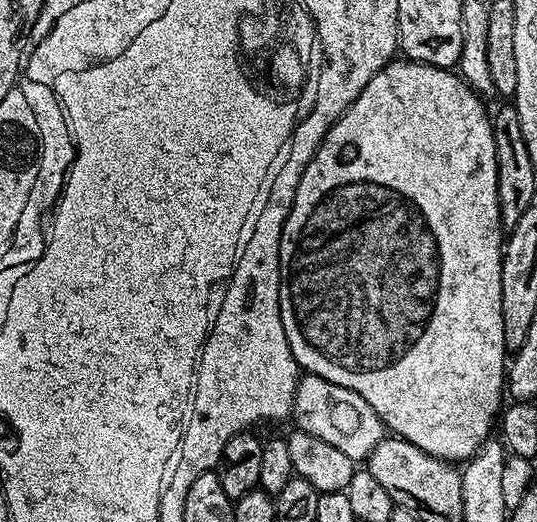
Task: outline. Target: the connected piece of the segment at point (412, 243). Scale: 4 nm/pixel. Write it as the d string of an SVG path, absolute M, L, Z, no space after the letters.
M395 58L395 59L393 59L393 60L391 60L391 61L390 61L390 63L389 63L389 64L386 64L386 65L384 65L384 67L383 67L383 68L382 68L382 69L381 69L381 70L380 70L380 71L378 71L378 72L377 72L377 74L375 74L375 76L374 76L374 77L373 77L373 78L372 78L372 82L368 82L368 86L364 86L364 90L363 90L363 91L362 91L362 93L360 93L360 94L359 94L359 95L358 95L358 97L356 97L356 99L354 99L354 101L352 101L352 103L350 103L350 107L349 107L349 108L347 108L347 109L346 109L346 112L345 112L345 114L343 114L343 115L342 115L342 116L341 116L341 117L340 117L340 118L339 118L339 120L337 120L337 121L336 121L336 122L335 122L335 124L333 124L333 125L332 125L332 126L331 126L331 128L330 128L330 129L329 129L329 130L328 130L328 134L327 134L327 135L326 135L326 136L325 136L325 137L324 137L324 138L323 138L323 140L322 140L322 141L321 141L321 142L320 142L320 146L319 146L319 147L318 147L318 148L317 148L317 150L316 150L316 151L314 151L314 157L313 157L313 158L311 158L311 160L310 160L310 161L309 161L309 162L308 162L308 166L307 166L307 167L306 167L306 169L304 169L304 171L302 171L302 177L301 177L301 178L300 178L300 182L299 182L299 183L298 183L298 185L297 185L297 186L296 186L296 198L295 198L295 199L294 199L294 201L293 201L293 202L292 202L292 206L291 206L291 207L290 207L290 212L289 212L289 213L288 213L288 215L287 215L287 216L286 216L286 217L284 217L284 219L283 219L283 222L282 222L282 237L281 237L281 238L280 238L280 298L279 298L279 299L278 299L278 301L279 301L279 302L280 302L280 322L284 322L284 334L285 334L285 335L286 335L286 337L287 337L287 338L288 338L288 346L289 346L289 347L290 347L290 349L291 349L291 350L292 350L292 354L293 354L293 355L294 355L294 361L295 361L295 362L296 362L296 363L298 363L298 367L299 367L299 369L301 369L301 371L302 371L302 372L303 372L303 373L306 373L306 374L309 374L309 375L312 375L312 376L319 376L319 377L320 377L320 378L324 378L324 379L325 379L325 380L327 380L327 381L328 381L328 382L332 382L332 383L333 383L333 384L335 384L335 385L336 385L336 386L344 386L344 387L345 387L345 388L347 388L347 389L348 389L348 390L352 390L352 391L353 391L353 392L355 392L355 393L356 393L356 394L360 394L360 398L364 398L364 402L368 402L368 406L372 406L372 410L373 410L373 411L374 411L374 413L375 413L375 414L376 414L376 415L377 415L377 416L379 416L379 417L380 417L380 419L382 419L382 422L383 422L383 425L385 425L385 427L386 427L386 428L387 428L387 429L389 429L389 431L390 431L390 432L391 432L391 433L393 433L393 435L396 435L396 436L399 436L399 438L400 438L400 439L401 439L401 440L407 440L407 441L408 441L408 442L412 442L412 446L416 446L416 447L417 447L417 448L419 448L419 449L420 449L420 450L424 450L424 451L425 451L425 452L427 452L427 454L429 454L429 456L435 456L435 457L436 457L436 458L440 458L440 459L441 459L441 460L448 460L448 461L451 461L451 462L465 462L465 461L467 461L467 460L469 460L469 459L470 459L470 457L471 457L471 456L473 456L473 455L474 455L474 452L475 452L475 450L477 450L477 448L478 448L478 447L479 447L479 446L480 446L480 445L481 445L481 444L482 444L482 443L483 443L483 442L484 442L484 441L486 441L486 440L488 440L488 439L491 439L491 436L492 436L492 433L493 433L493 432L494 432L494 431L495 431L495 428L496 428L496 421L497 421L497 420L498 420L498 419L499 419L499 416L500 416L500 409L501 409L501 408L502 408L502 407L503 407L503 404L504 404L504 385L505 385L505 383L506 383L506 370L507 370L507 367L508 367L508 353L507 353L507 351L506 351L506 347L505 347L505 346L504 346L504 314L500 314L500 274L501 274L501 273L502 273L502 249L503 249L503 247L504 247L504 234L503 234L503 232L502 232L502 233L501 233L501 232L500 232L500 230L502 230L502 223L501 223L501 216L500 216L500 214L499 214L499 206L498 206L498 191L497 191L497 190L496 190L496 142L495 142L495 141L494 141L494 125L493 125L493 123L492 123L492 116L491 116L491 113L490 113L490 112L489 112L489 111L488 111L488 112L487 112L487 113L486 113L486 108L485 108L485 106L484 106L484 105L482 105L482 100L483 100L483 97L482 97L482 96L481 96L481 95L479 95L479 93L477 93L477 92L474 92L474 91L473 91L473 90L471 90L471 88L469 88L469 86L467 86L467 84L466 84L466 82L465 82L465 80L463 80L463 79L462 79L462 77L461 77L461 75L458 75L458 74L455 74L455 73L454 73L454 72L453 72L453 71L450 71L450 70L447 70L447 69L444 69L444 68L437 68L437 67L436 67L436 66L432 66L432 65L431 65L431 64L418 64L418 63L417 63L417 62L415 62L415 61L414 61L414 60L407 60L407 59L405 59L405 58Z

